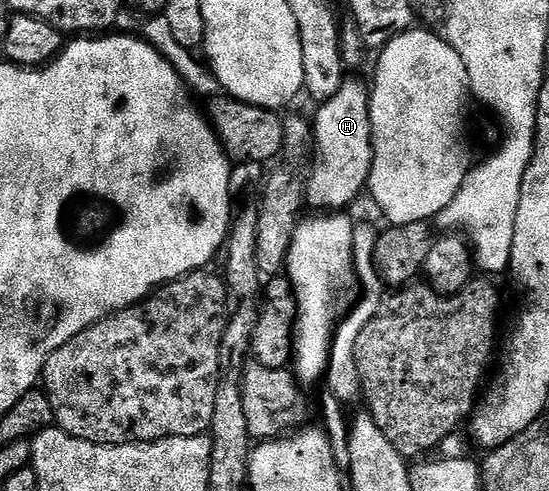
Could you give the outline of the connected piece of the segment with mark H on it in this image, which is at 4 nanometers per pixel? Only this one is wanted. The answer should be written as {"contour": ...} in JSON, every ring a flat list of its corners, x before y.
{"contour":[[345,78,344,83,325,103,315,108,314,155,318,162,308,178,307,206,320,213,336,213,348,209,368,185,372,172,372,118,370,87,360,79]]}

